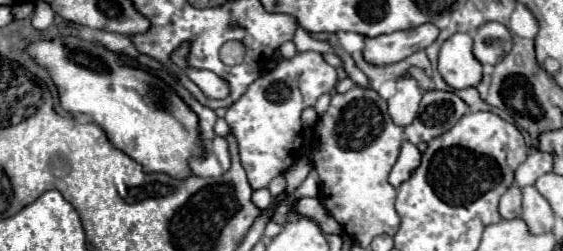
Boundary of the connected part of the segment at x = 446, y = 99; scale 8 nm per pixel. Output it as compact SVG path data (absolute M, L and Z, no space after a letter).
M426 91L418 117L404 129L406 139L414 145L430 141L450 131L468 111L468 105L454 91Z

